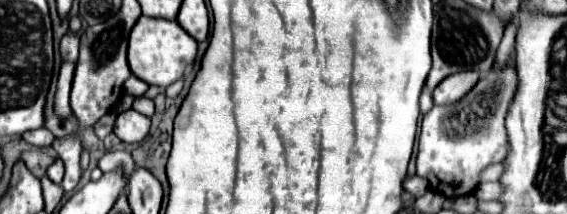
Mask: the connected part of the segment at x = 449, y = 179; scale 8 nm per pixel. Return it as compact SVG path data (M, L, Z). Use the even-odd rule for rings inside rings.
M509 65L501 71L491 71L487 77L483 77L459 103L453 103L447 107L433 107L423 117L421 135L419 135L419 153L417 153L417 175L425 177L433 191L443 193L445 197L469 195L477 189L479 173L487 165L499 163L505 159L507 135L505 135L503 121L505 121L507 107L515 95L515 89L517 89L517 73L515 73L515 67Z

